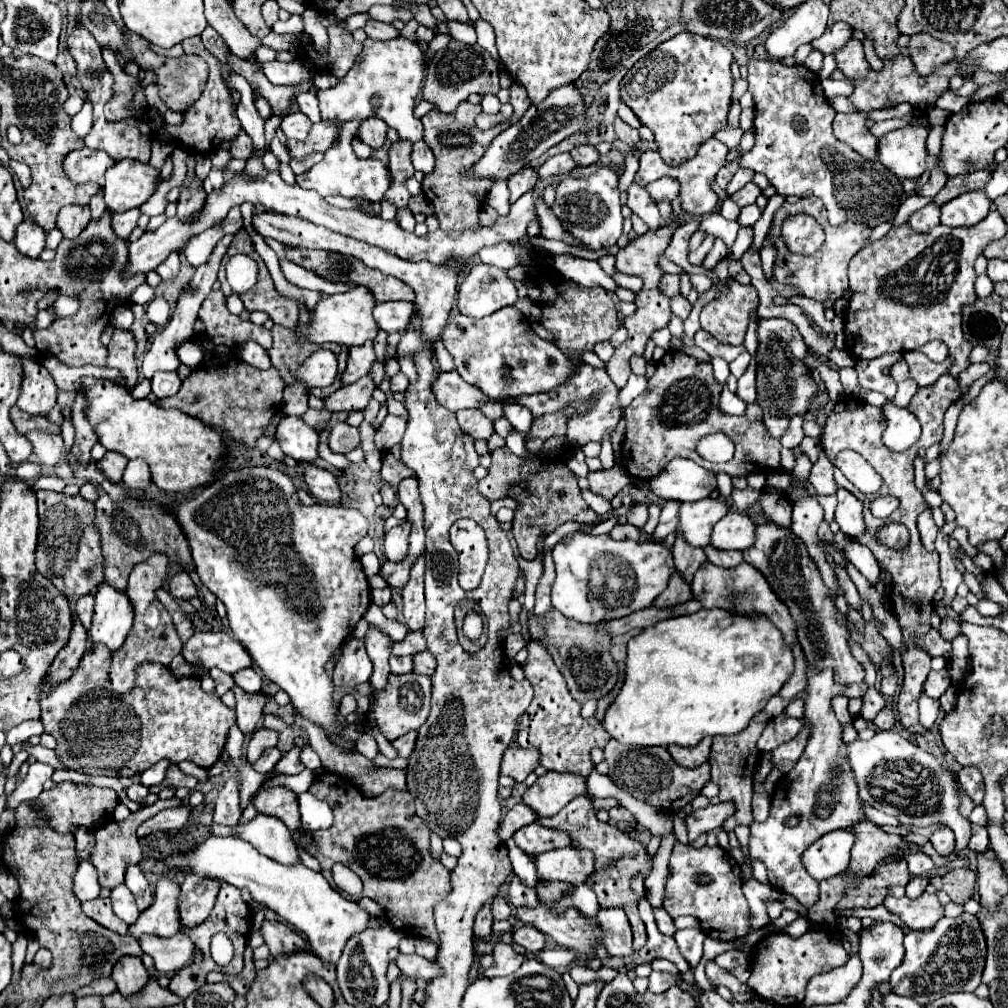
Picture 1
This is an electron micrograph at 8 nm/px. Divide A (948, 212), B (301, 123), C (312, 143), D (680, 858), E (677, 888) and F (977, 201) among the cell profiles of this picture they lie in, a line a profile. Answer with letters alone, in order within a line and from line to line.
A F
B
C
D E

